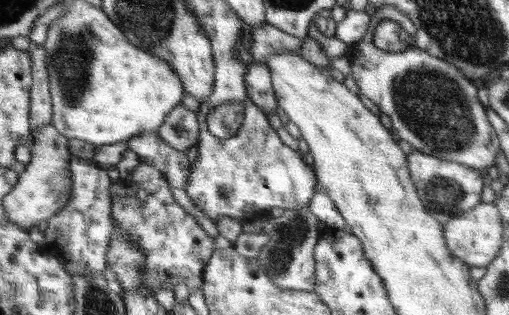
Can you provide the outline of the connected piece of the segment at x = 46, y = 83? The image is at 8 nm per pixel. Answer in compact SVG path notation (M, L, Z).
M32 44L32 47L29 49L30 55L31 51L36 51L36 85L31 87L31 133L36 133L40 131L44 125L50 125L52 123L52 104L51 104L51 95L50 95L50 79L48 79L48 69L46 69L46 51L44 51L44 45L35 45Z

